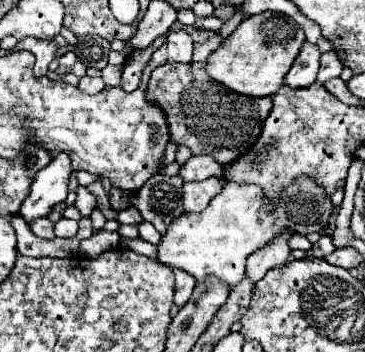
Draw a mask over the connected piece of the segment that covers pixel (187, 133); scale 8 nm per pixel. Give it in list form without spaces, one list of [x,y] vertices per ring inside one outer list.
[[[191,31],[191,35],[195,41],[191,63],[157,67],[149,77],[147,99],[149,103],[165,111],[171,129],[169,141],[177,145],[187,145],[193,155],[213,155],[213,159],[225,165],[231,163],[257,139],[261,123],[271,111],[271,97],[245,97],[209,79],[209,75],[205,73],[205,61],[223,39],[215,31]]]

